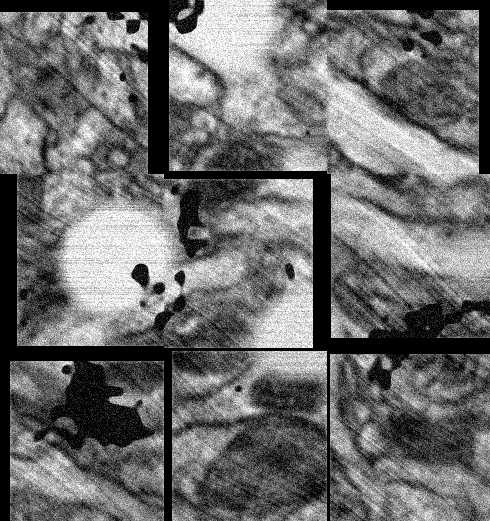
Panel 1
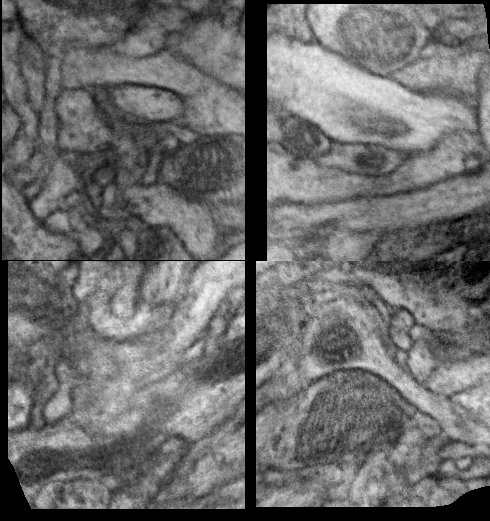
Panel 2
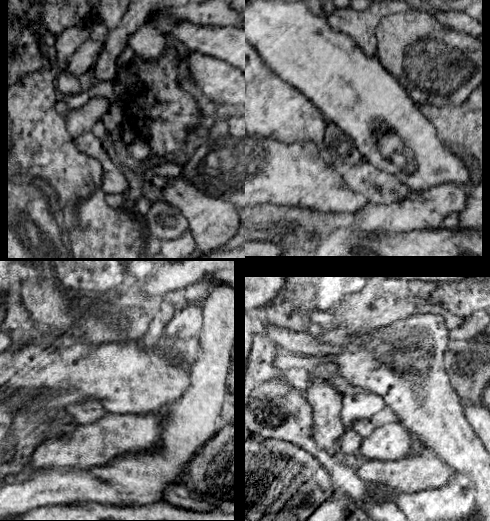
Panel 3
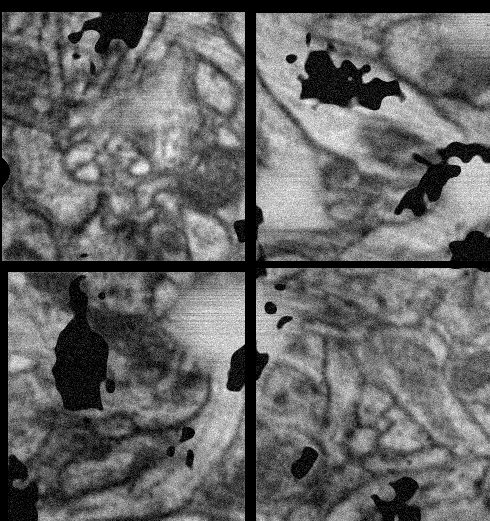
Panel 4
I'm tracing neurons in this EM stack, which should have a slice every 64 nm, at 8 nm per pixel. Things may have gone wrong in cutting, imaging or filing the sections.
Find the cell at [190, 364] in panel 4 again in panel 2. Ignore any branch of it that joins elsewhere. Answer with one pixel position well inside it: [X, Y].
[239, 327]

